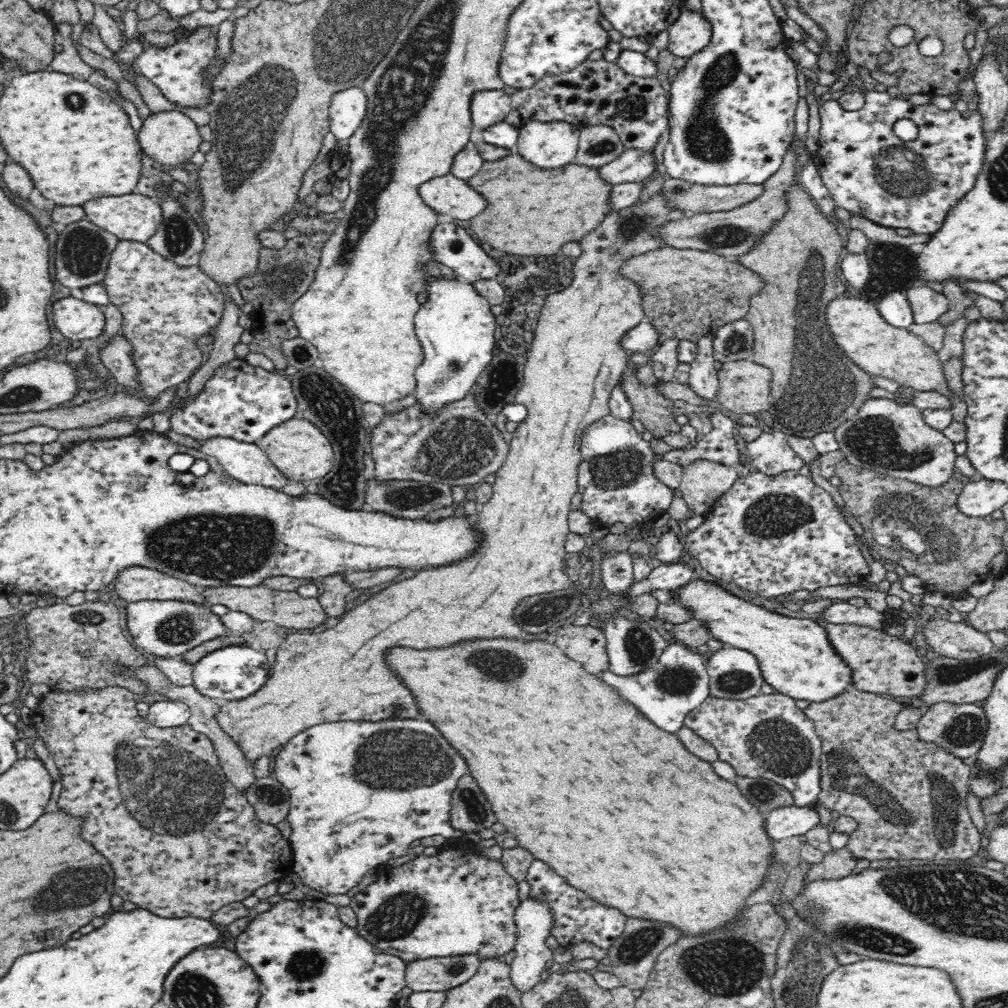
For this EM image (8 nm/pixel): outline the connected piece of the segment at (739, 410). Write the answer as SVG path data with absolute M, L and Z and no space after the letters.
M744 359L728 361L717 372L716 401L736 414L760 415L771 403L772 369Z

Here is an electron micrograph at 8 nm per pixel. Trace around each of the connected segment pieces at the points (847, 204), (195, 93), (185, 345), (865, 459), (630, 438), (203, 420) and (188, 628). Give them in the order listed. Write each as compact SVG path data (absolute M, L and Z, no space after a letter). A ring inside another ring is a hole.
M878 89L874 91L864 91L864 93L865 103L860 110L844 110L837 101L828 101L819 105L818 112L821 127L819 128L818 148L815 150L815 158L821 179L824 185L826 185L826 188L830 191L835 206L839 206L840 208L844 208L844 210L848 210L850 213L858 214L858 216L872 220L872 222L878 224L878 226L886 226L886 228L892 229L906 228L906 230L910 230L912 234L931 235L940 228L948 209L951 209L956 202L972 188L976 175L980 172L985 149L985 140L981 127L982 119L977 112L971 112L965 115L956 111L954 108L942 110L930 102L924 105L916 105L909 101L908 97L892 97L886 93L886 91L880 92ZM902 118L911 120L917 126L916 138L914 138L914 140L905 141L896 136L894 124L896 124L898 120L902 120Z
M204 27L193 31L183 29L185 35L168 48L160 49L145 44L144 52L138 56L135 64L150 82L160 88L166 98L178 104L201 108L202 105L210 104L212 96L212 86L210 83L203 84L201 70L214 60L217 32L216 27Z
M119 240L114 250L112 250L112 256L110 256L110 262L108 262L108 268L106 268L102 285L104 291L106 291L106 295L108 295L109 304L113 304L122 314L121 336L131 346L130 358L133 368L137 370L137 377L135 379L137 380L137 384L140 385L140 395L148 398L158 398L160 392L164 392L170 387L179 386L182 382L186 382L190 378L190 375L194 373L194 370L198 369L202 364L202 353L198 346L198 340L202 336L206 336L206 334L214 331L220 325L225 299L227 298L224 289L213 278L208 277L199 265L181 266L173 262L172 259L164 258L160 254L157 254L147 242L134 242L129 240Z
M887 399L866 400L852 420L839 424L834 435L845 459L854 466L873 470L882 476L906 479L936 488L946 484L956 471L955 443L942 431L924 424L921 410Z
M609 414L593 422L583 432L579 453L582 462L579 464L577 487L582 494L581 509L597 525L612 526L614 522L623 522L625 525L653 520L659 514L668 510L672 502L674 489L668 488L654 478L652 465L654 460L650 443L642 439L630 422L618 420Z
M244 359L232 360L220 366L212 378L205 382L204 391L190 399L184 408L174 410L170 425L172 430L206 441L210 437L228 437L257 443L269 430L295 418L297 399L290 379L270 373Z
M139 600L125 607L126 624L133 642L155 657L178 657L203 642L228 634L221 617L208 604L177 600Z

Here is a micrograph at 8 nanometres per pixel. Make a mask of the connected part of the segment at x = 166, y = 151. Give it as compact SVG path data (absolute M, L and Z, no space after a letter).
M178 111L150 113L142 119L136 136L143 156L149 156L162 169L177 167L190 160L198 152L198 146L202 142L197 125Z

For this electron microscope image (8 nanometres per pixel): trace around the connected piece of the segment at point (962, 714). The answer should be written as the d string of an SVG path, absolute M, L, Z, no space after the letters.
M938 702L938 704L932 704L924 714L921 714L915 731L918 733L920 742L932 743L936 747L940 747L944 753L963 759L980 753L985 735L987 734L987 726L987 716L980 704Z

